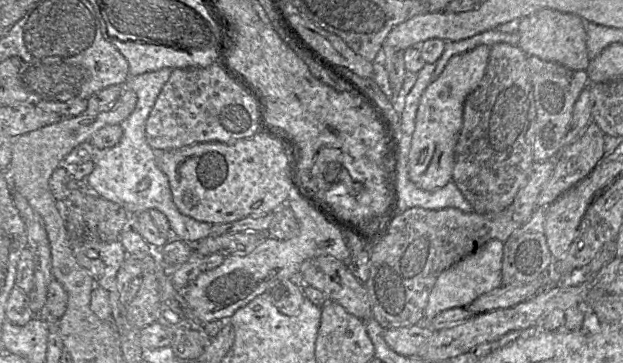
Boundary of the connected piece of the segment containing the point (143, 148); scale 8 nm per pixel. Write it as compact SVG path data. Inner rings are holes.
M162 68L158 71L143 73L129 77L124 83L126 89L136 94L137 102L133 112L120 123L123 131L117 145L111 148L98 149L85 142L76 146L62 161L66 168L73 164L91 161L93 171L85 177L87 186L97 196L122 206L129 214L156 209L168 219L171 238L178 238L192 245L210 235L211 225L183 215L175 206L167 176L157 165L157 154L145 139L145 123L155 101L171 75L171 69Z

